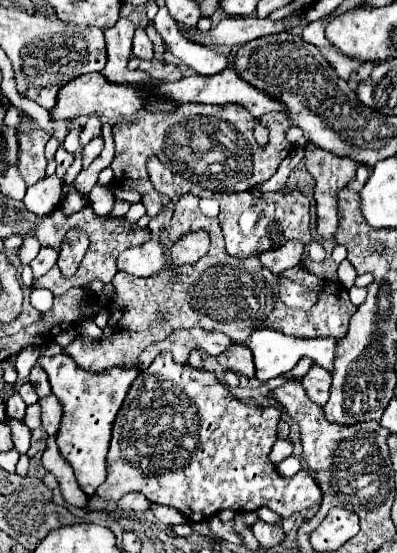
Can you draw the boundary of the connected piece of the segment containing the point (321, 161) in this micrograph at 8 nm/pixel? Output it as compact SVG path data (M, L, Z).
M317 149L305 157L305 167L317 181L315 203L317 203L317 235L321 239L335 239L339 217L337 197L345 189L357 171L357 163L349 157L337 157L329 151Z

